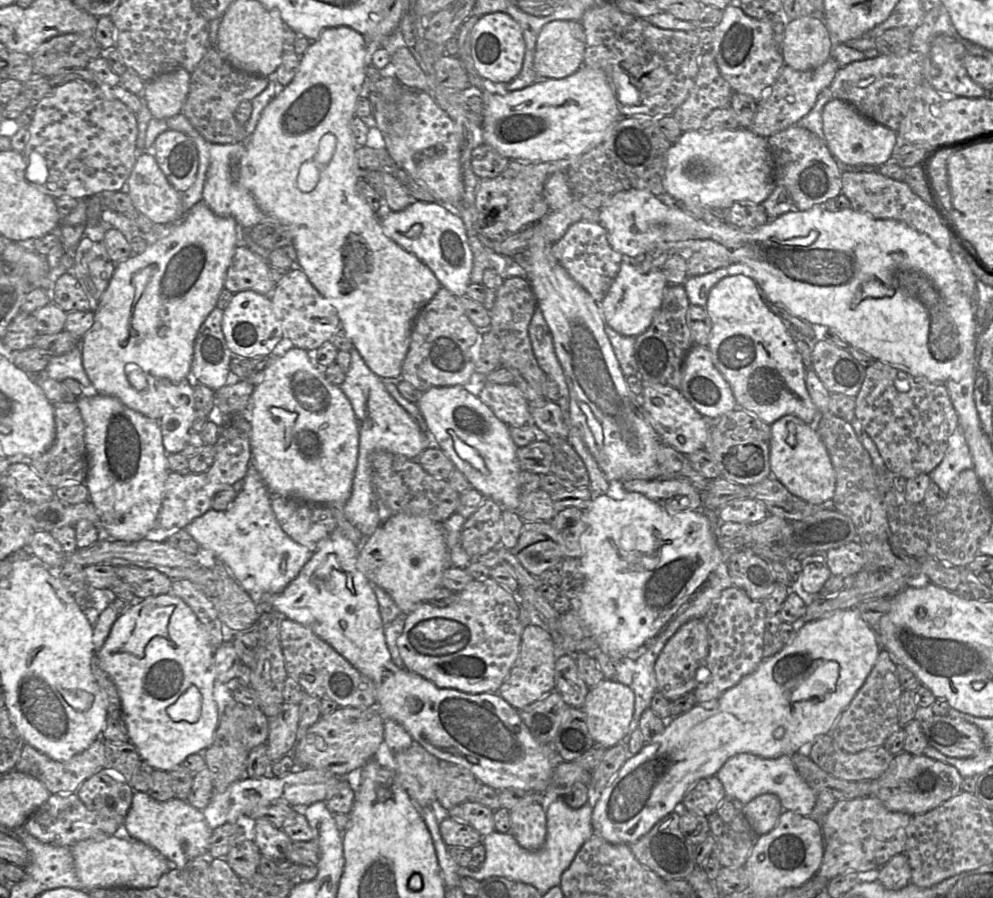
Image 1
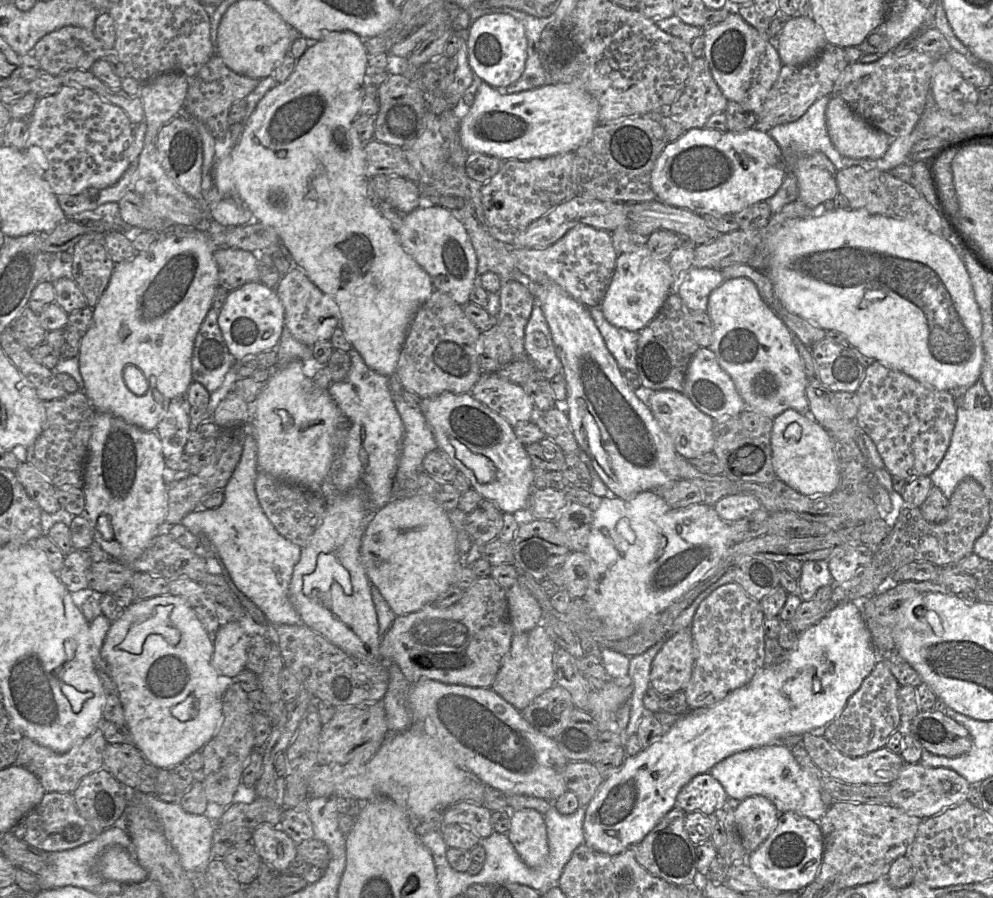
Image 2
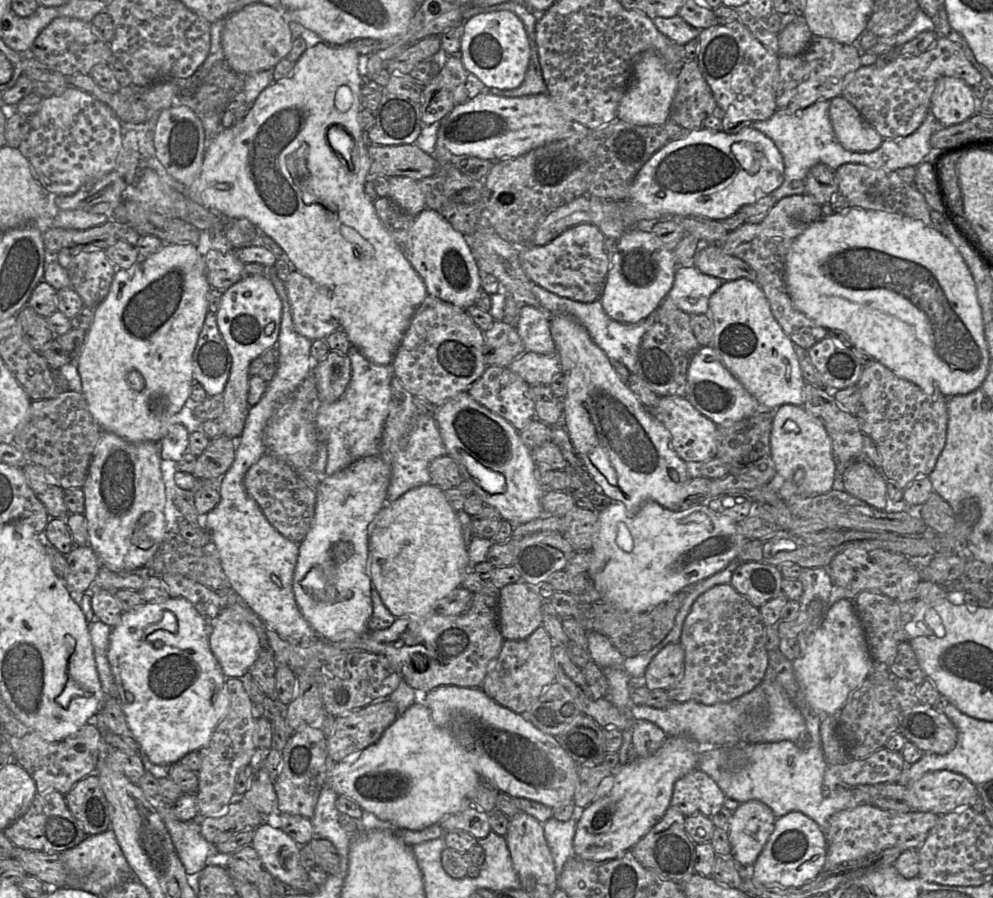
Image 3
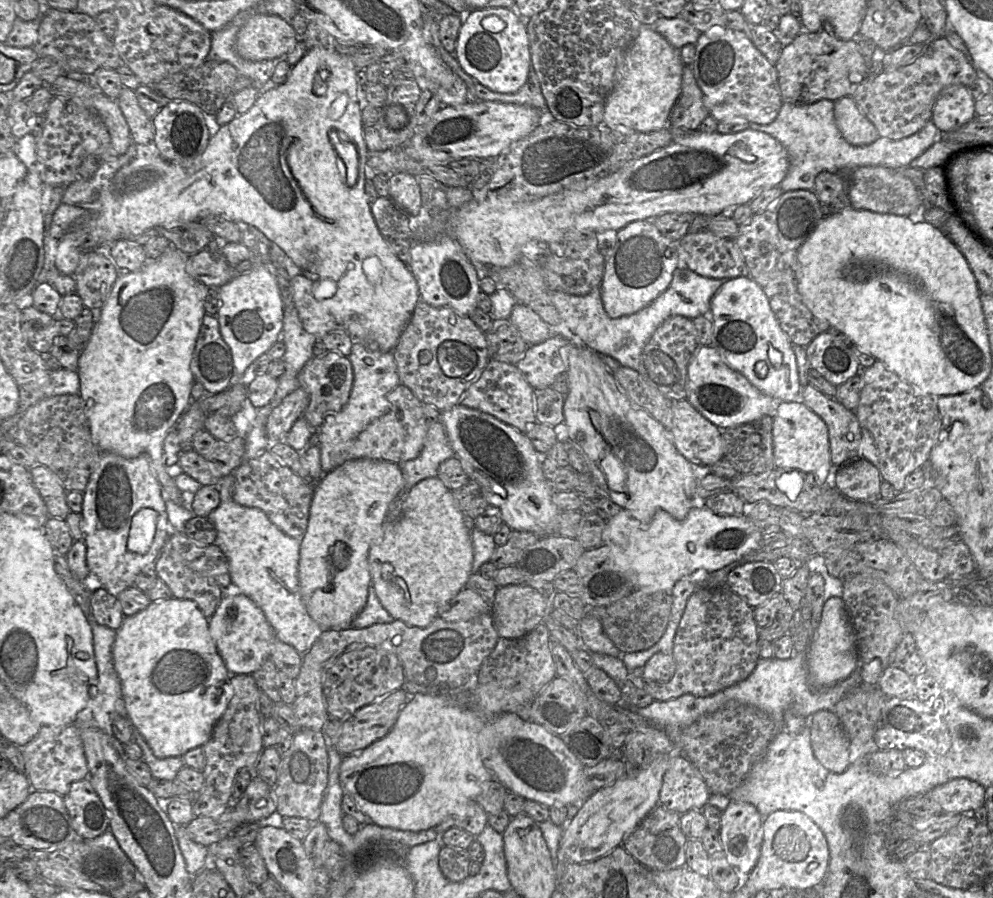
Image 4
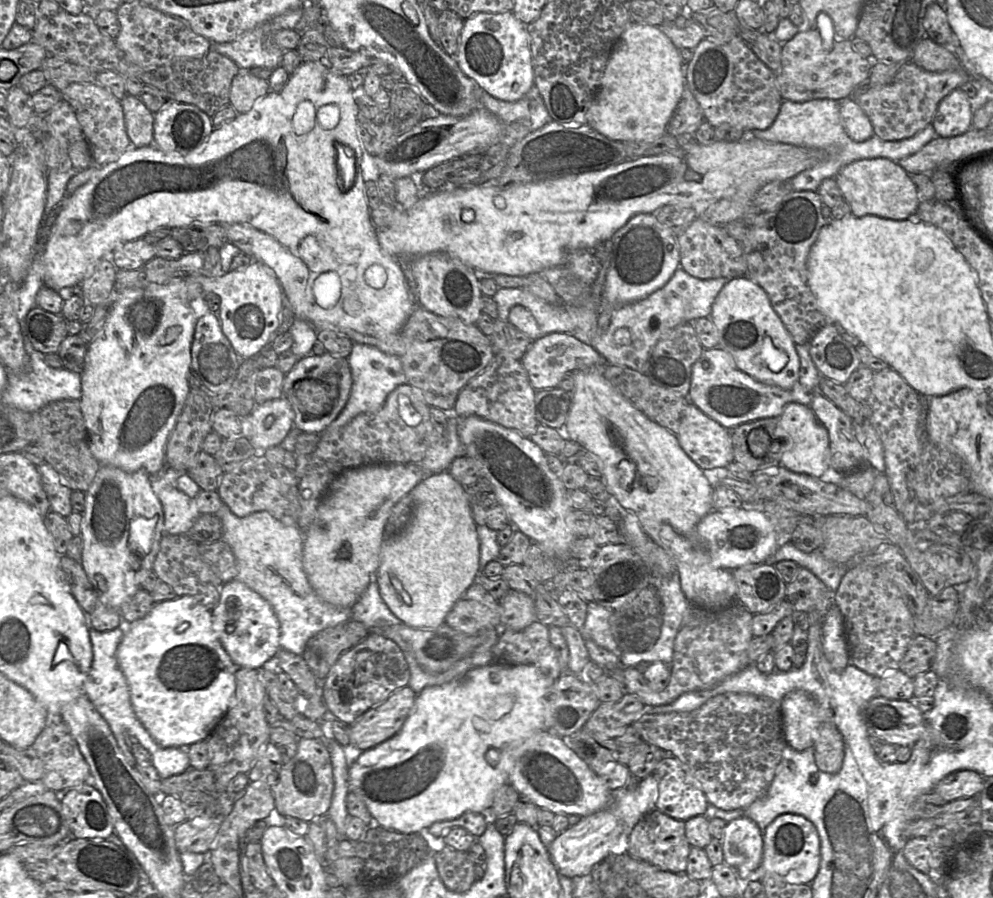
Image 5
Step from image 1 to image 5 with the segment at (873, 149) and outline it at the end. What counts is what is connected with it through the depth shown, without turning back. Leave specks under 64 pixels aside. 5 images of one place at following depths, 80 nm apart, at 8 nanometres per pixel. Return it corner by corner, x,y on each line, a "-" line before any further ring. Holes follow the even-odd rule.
854,98
840,103
840,116
847,135
855,142
863,142
874,135
872,123

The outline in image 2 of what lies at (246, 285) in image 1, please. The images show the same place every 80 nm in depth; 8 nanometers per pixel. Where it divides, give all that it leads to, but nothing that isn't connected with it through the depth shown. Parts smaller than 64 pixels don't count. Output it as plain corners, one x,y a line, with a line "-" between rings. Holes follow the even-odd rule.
218,247
213,257
218,267
219,287
227,291
260,280
259,261
250,251

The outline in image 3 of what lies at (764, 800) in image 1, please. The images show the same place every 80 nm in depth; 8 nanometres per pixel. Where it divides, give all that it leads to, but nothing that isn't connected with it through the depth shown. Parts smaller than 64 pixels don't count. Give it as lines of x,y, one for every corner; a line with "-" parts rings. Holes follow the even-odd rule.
759,800
739,803
732,812
729,843
739,866
751,868
773,832
776,818
771,808

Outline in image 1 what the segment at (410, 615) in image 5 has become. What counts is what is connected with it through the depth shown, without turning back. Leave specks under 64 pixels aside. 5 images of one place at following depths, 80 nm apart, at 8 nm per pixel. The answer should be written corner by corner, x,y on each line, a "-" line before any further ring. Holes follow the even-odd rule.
407,513
392,514
371,535
365,536
357,562
369,581
389,593
404,614
425,602
429,592
442,587
443,572
452,566
441,524

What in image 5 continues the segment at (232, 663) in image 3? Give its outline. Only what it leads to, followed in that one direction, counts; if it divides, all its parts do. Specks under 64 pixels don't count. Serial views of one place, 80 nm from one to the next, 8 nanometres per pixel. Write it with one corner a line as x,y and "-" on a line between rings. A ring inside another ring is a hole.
237,578
224,584
220,600
212,609
212,624
223,648
238,667
259,669
280,649
280,623
272,606

